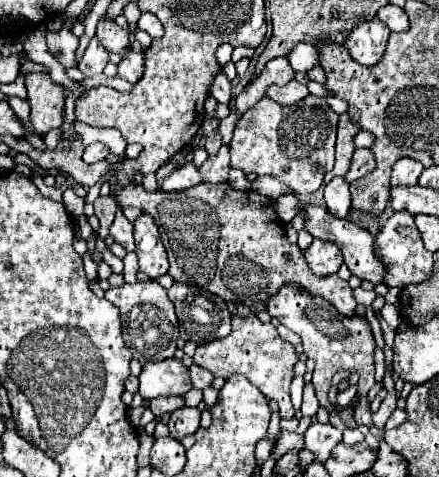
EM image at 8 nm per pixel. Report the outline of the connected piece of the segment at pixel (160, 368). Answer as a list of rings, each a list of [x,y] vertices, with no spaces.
[[[180,359],[150,361],[144,365],[140,375],[140,395],[144,399],[154,399],[162,395],[186,395],[192,389],[188,367]]]

